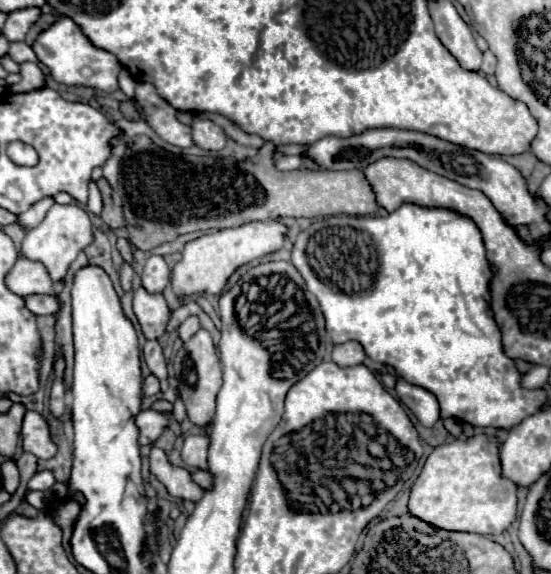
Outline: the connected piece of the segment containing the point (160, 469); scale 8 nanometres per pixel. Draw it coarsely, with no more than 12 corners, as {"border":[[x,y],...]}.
{"border":[[161,448],[151,450],[151,472],[171,496],[201,500],[191,472],[173,466]]}

